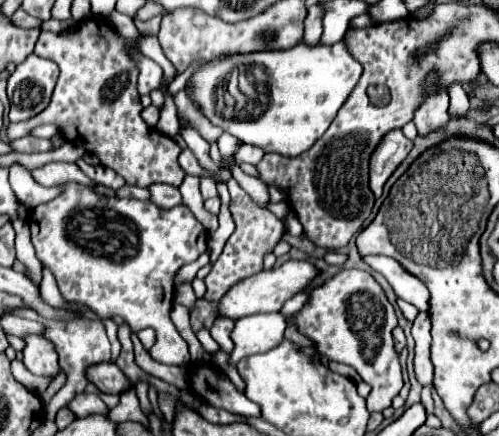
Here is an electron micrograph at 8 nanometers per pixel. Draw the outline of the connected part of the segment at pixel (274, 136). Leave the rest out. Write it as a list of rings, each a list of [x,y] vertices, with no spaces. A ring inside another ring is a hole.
[[[345,41],[335,45],[305,45],[299,43],[297,47],[285,51],[255,51],[249,55],[221,55],[213,63],[201,65],[189,79],[187,79],[187,95],[197,105],[197,109],[225,133],[231,133],[241,143],[257,145],[265,153],[279,153],[285,157],[297,157],[307,151],[331,125],[341,105],[347,101],[349,93],[357,85],[363,67],[359,61],[349,55]],[[239,63],[261,65],[267,73],[267,109],[251,119],[253,115],[231,117],[227,113],[217,113],[217,85],[225,79]]]

